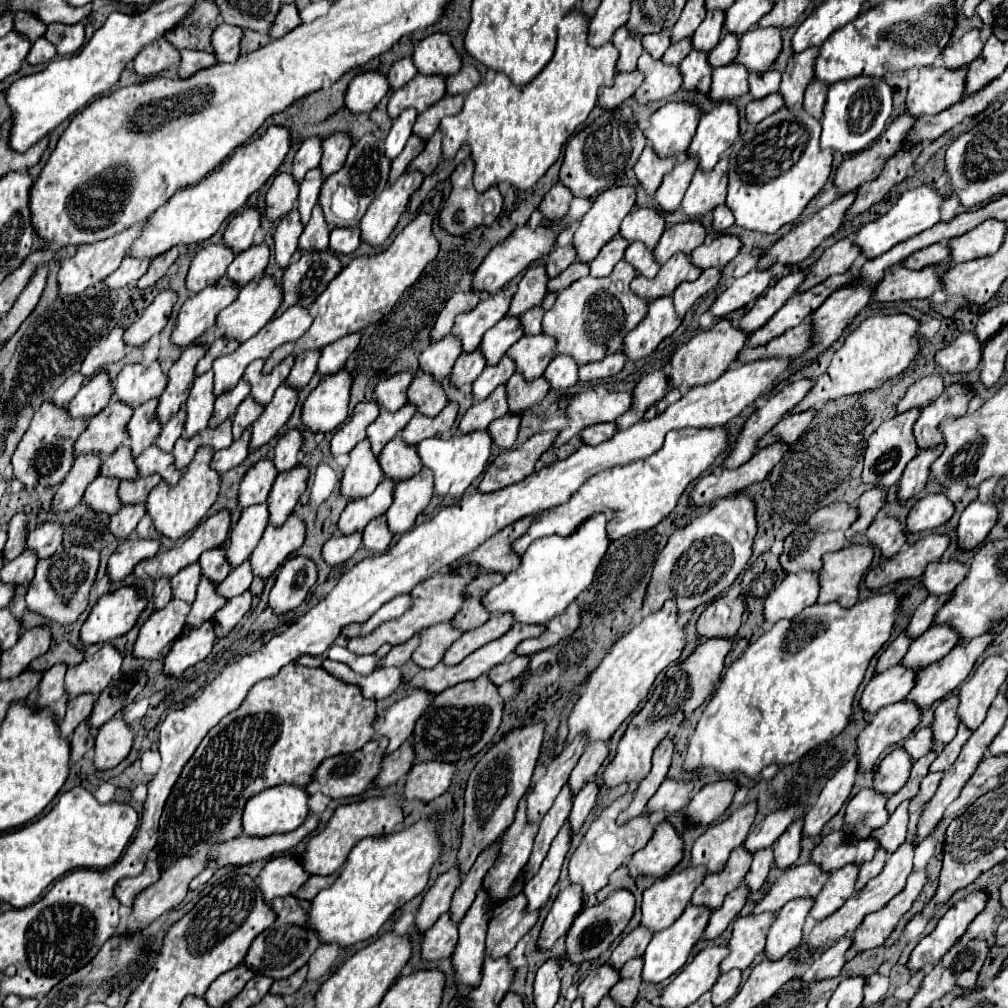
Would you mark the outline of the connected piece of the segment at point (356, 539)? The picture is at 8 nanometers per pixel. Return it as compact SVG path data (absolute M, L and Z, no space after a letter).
M351 534L351 536L337 536L325 542L323 546L323 560L327 566L335 568L345 564L361 546L361 534Z

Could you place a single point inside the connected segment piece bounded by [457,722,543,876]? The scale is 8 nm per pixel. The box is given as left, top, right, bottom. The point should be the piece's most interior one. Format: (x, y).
(502, 776)

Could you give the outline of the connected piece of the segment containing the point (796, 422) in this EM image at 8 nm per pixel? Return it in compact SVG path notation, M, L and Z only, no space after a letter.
M805 410L801 414L789 414L787 418L783 418L783 422L779 422L779 426L775 426L769 434L775 434L777 440L793 444L811 424L811 420L817 416L817 410Z

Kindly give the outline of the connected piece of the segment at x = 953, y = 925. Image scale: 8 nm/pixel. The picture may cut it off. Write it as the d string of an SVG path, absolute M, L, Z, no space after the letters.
M977 892L961 902L955 902L949 908L949 912L937 922L935 930L921 938L921 942L915 946L915 950L909 956L907 970L917 972L923 970L925 964L937 964L947 954L947 950L959 940L959 936L967 930L971 920L983 910L985 900L987 896L983 892Z

